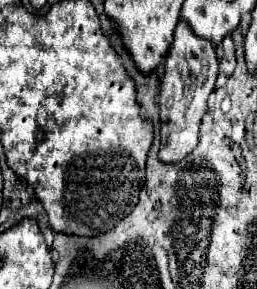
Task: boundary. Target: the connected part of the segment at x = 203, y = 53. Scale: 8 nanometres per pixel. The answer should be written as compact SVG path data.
M183 20L177 24L175 40L165 60L165 76L161 80L159 92L159 118L161 118L161 148L159 160L165 164L181 162L189 152L195 150L199 140L199 124L207 112L209 94L215 88L215 78L219 72L219 60L215 46L189 32Z

